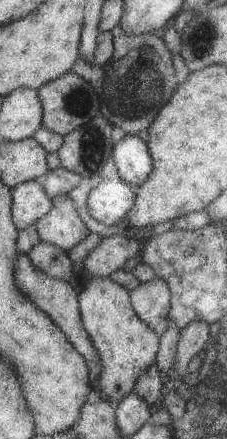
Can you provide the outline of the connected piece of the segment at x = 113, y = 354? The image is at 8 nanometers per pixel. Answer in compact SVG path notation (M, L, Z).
M89 278L85 288L77 296L77 304L83 328L97 352L101 366L101 374L97 376L95 386L91 386L89 400L111 402L113 406L117 406L125 396L133 392L149 406L151 412L155 412L163 398L163 384L159 382L159 368L155 366L159 336L131 308L129 290L109 278Z

